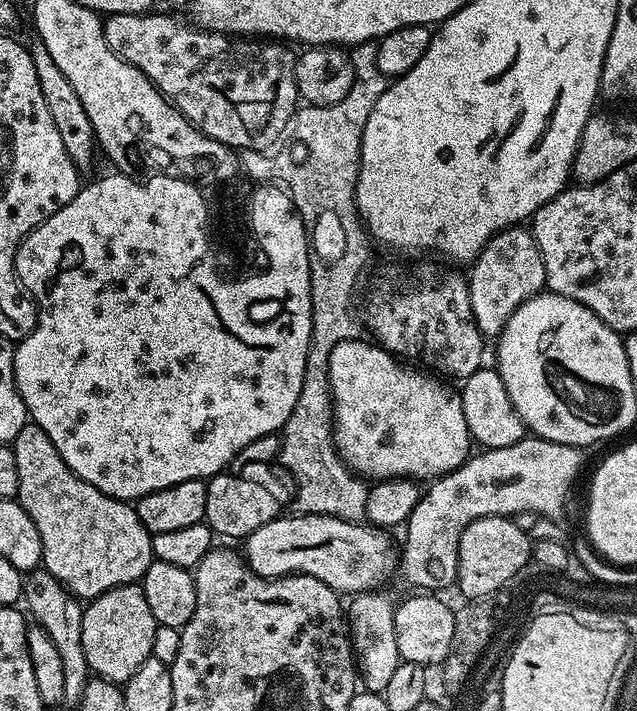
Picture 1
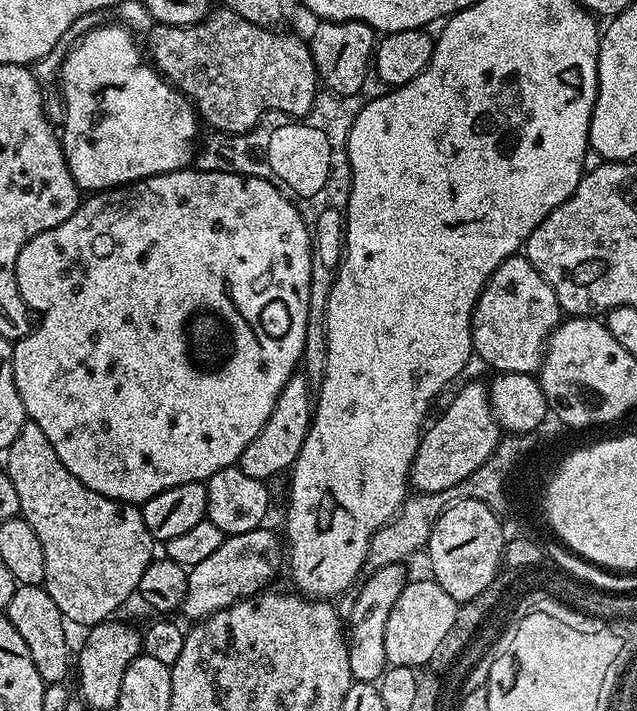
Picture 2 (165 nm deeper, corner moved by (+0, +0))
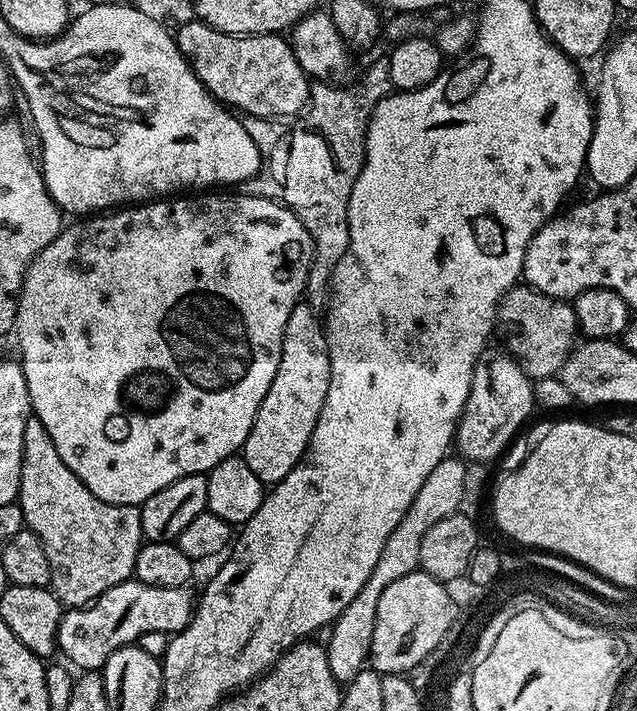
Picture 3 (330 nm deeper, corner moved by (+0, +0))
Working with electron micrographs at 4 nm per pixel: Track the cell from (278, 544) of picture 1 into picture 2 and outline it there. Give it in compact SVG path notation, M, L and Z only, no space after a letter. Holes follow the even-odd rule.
M261 526L252 532L227 537L210 558L198 562L198 566L188 569L188 585L184 599L183 615L189 616L189 621L199 622L207 616L213 616L218 610L247 600L261 590L276 576L276 571L282 568L282 540L279 535L267 532L267 527Z

